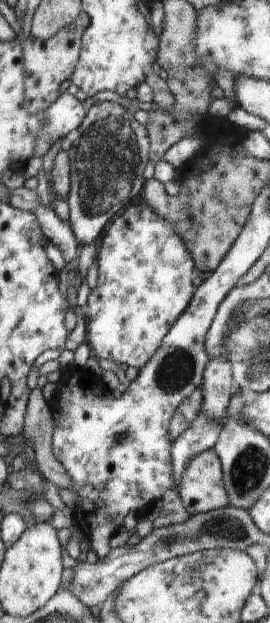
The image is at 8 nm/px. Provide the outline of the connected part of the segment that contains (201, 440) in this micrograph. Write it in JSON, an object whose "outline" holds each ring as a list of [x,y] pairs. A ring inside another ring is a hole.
{"outline":[[[201,411],[198,417],[171,443],[172,477],[180,485],[183,471],[189,461],[203,451],[213,449],[221,432],[223,421],[210,420]]]}

